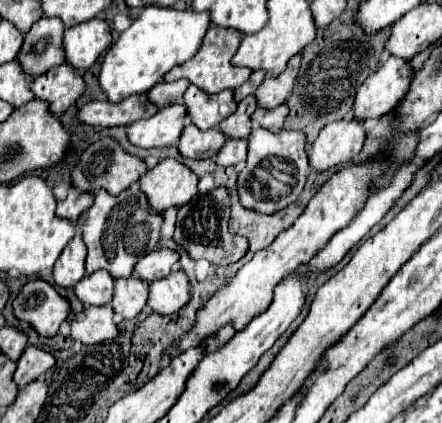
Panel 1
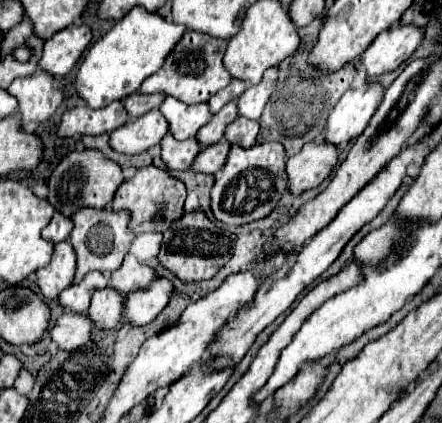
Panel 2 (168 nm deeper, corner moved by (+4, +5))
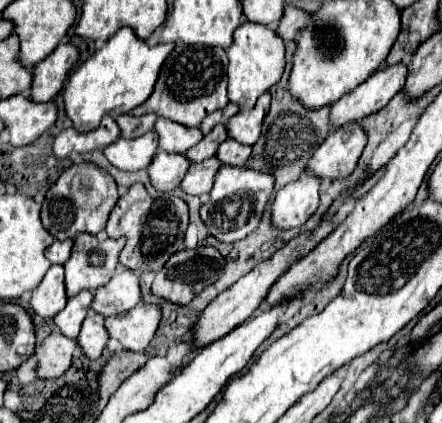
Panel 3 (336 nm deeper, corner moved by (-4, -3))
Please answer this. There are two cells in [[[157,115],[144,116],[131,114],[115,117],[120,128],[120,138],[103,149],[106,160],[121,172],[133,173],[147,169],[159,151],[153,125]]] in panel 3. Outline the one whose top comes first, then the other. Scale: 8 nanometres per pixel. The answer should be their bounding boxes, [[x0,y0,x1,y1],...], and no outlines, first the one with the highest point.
[[114,113,157,139],[103,131,159,173]]

